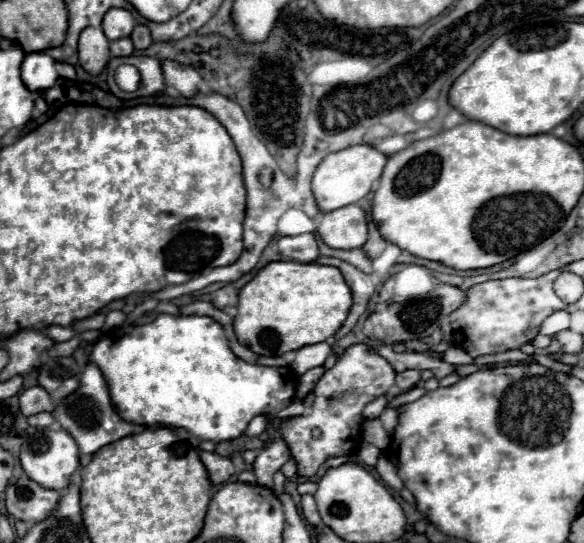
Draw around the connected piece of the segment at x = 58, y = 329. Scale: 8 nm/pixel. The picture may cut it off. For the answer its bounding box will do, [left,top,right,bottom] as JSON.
[44,326,75,342]

